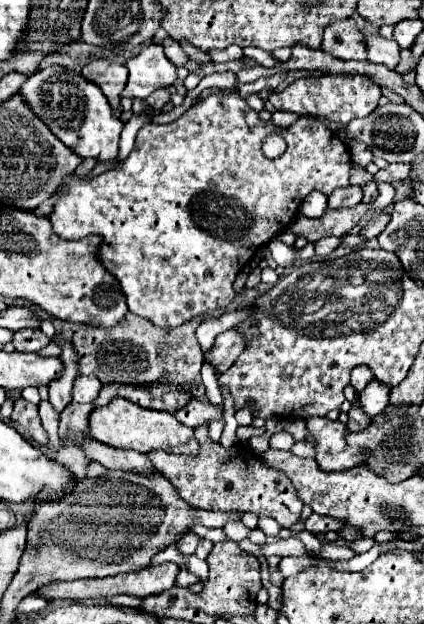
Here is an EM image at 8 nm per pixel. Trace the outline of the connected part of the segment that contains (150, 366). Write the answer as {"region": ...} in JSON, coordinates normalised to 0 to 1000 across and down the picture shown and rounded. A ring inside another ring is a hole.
{"region":[[[300,500],[276,522],[252,529],[229,529],[224,522],[191,522],[172,535],[172,554],[186,567],[186,596],[196,603],[224,599],[243,615],[351,615],[380,609],[384,596],[394,596],[399,612],[417,612],[432,619],[465,612],[465,625],[450,625],[455,635],[469,641],[488,641],[483,619],[472,604],[479,564],[460,538],[460,529],[488,510],[493,506],[460,506],[432,522],[380,526],[314,500]]]}

